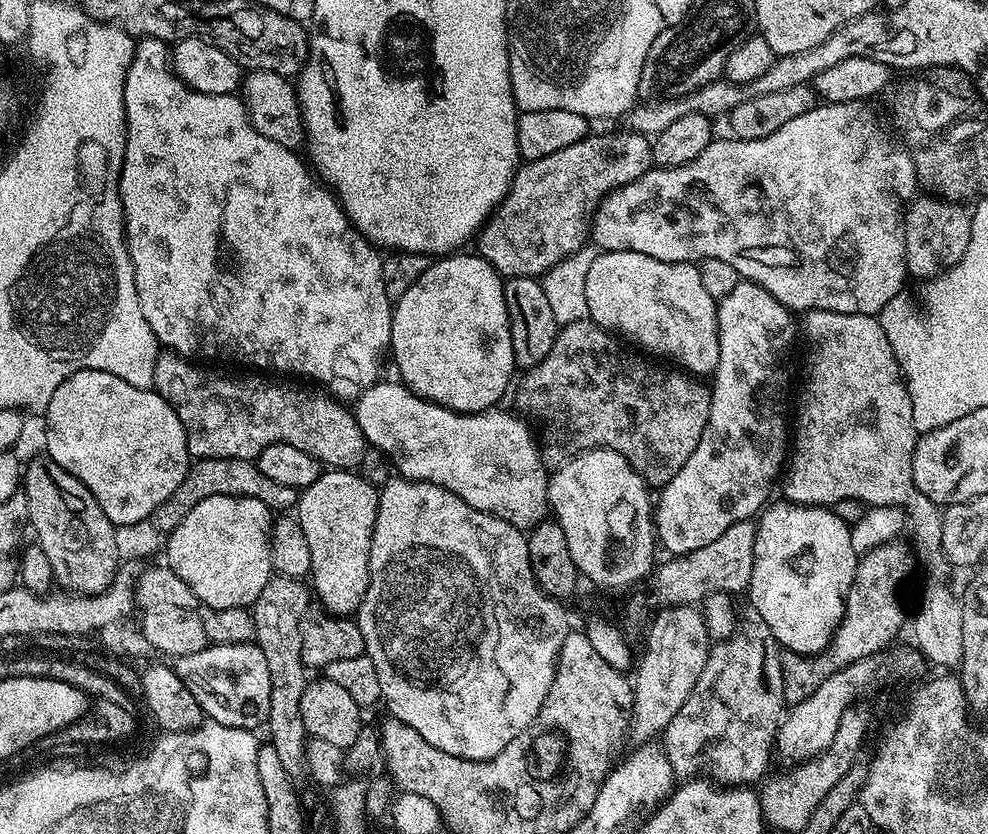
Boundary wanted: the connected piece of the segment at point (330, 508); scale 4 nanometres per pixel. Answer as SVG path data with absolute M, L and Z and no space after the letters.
M352 470L321 471L315 482L299 493L294 515L310 545L310 588L320 607L334 616L351 617L364 600L368 589L368 555L379 501L377 485Z

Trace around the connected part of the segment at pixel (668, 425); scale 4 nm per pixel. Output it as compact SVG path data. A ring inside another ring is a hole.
M591 319L563 325L556 333L554 346L550 346L550 354L546 354L538 366L527 369L521 375L524 377L520 380L516 400L520 403L521 413L529 417L541 416L548 423L544 428L544 440L542 436L545 461L563 462L591 448L609 448L622 454L645 484L660 490L671 482L682 466L686 466L686 458L694 454L708 425L712 393L709 385L697 377L666 366L658 368L631 356L623 346L613 333L599 328Z

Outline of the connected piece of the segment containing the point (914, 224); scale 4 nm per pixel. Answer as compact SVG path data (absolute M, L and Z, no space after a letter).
M932 194L920 195L909 208L907 205L902 216L904 245L909 277L917 276L920 282L927 282L953 268L962 254L966 254L966 246L970 246L972 237L972 217L963 203L937 198Z

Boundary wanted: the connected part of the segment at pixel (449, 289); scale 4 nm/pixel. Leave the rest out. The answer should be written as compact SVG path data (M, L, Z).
M448 254L443 258L437 259L426 270L426 274L422 274L422 278L418 278L418 282L414 282L414 286L410 286L410 290L406 290L406 294L402 294L400 300L395 301L392 310L392 343L390 345L390 356L396 359L396 368L400 371L399 379L404 387L411 390L416 396L421 396L423 400L428 400L432 404L441 404L444 408L449 408L455 412L487 412L504 396L504 391L508 388L508 383L512 380L512 372L517 371L516 359L514 358L514 346L512 345L512 335L510 334L510 326L508 325L508 311L506 310L506 298L504 297L504 280L500 273L494 270L494 266L490 266L490 262L486 262L478 254L472 256L460 256L464 254Z

